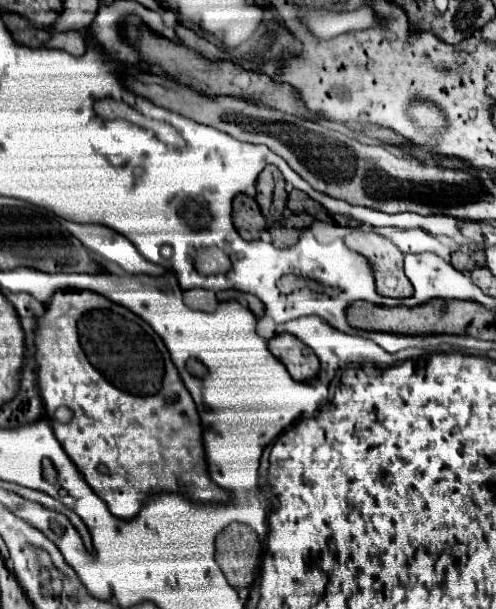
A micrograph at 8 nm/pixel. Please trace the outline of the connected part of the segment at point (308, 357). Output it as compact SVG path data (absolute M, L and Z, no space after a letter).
M275 335L269 339L269 351L287 367L295 381L307 381L319 373L317 355L293 335Z

